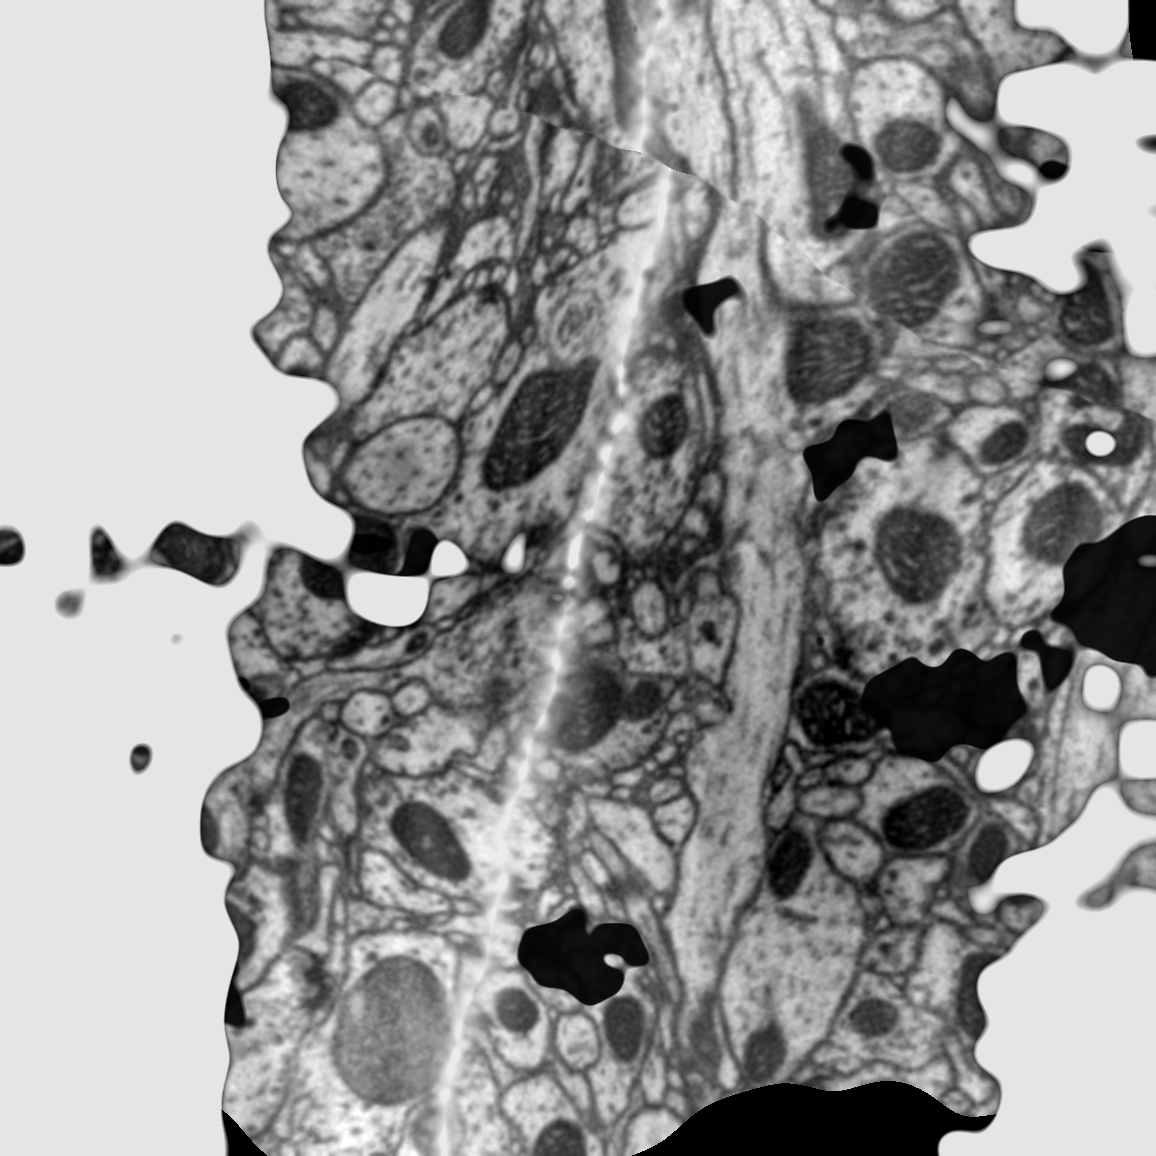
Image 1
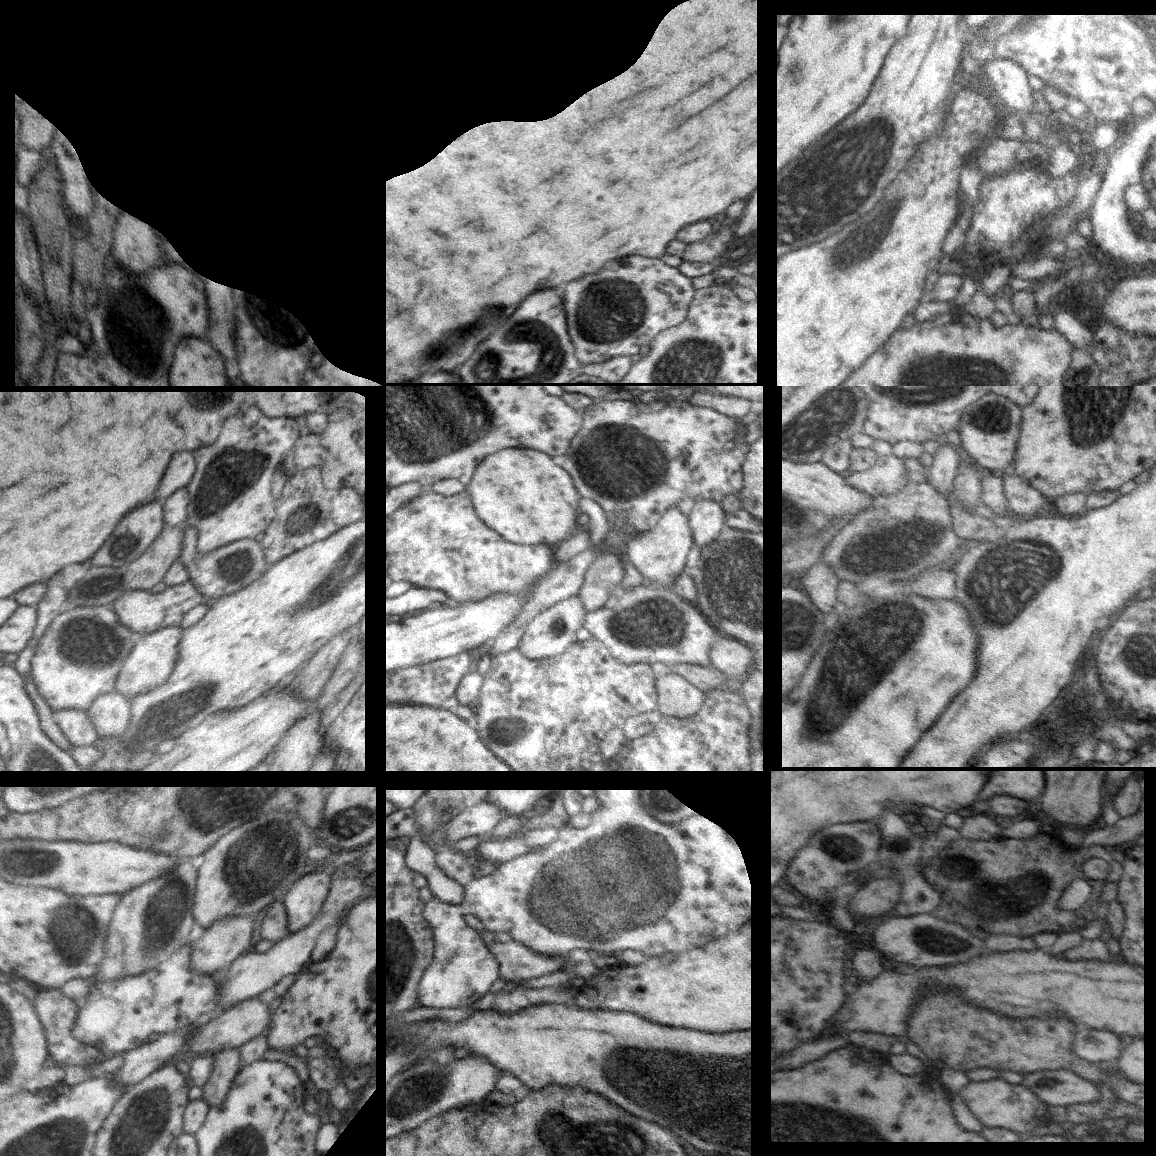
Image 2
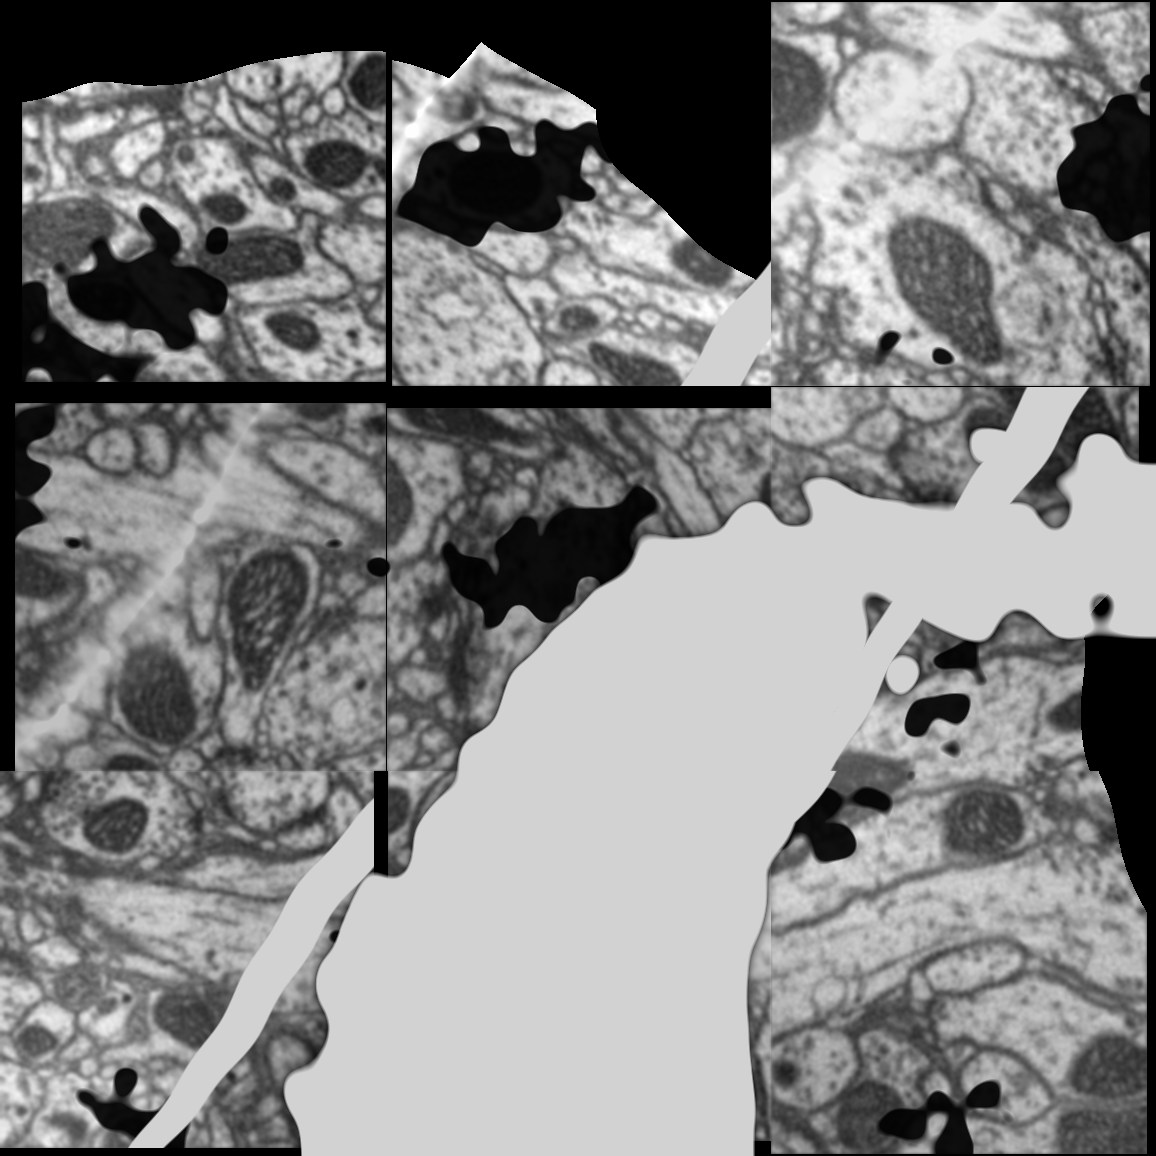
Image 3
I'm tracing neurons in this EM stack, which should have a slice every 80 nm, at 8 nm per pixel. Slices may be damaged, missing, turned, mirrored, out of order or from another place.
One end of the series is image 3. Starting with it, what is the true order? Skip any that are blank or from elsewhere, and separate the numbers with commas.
3, 1, 2

